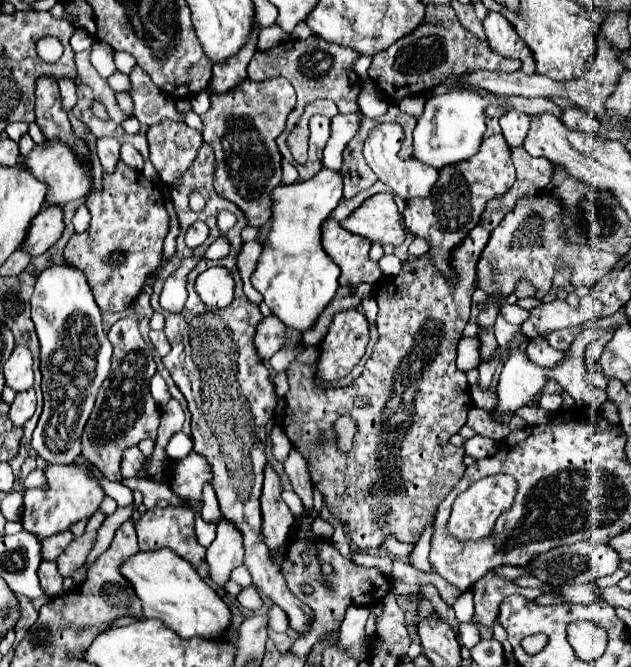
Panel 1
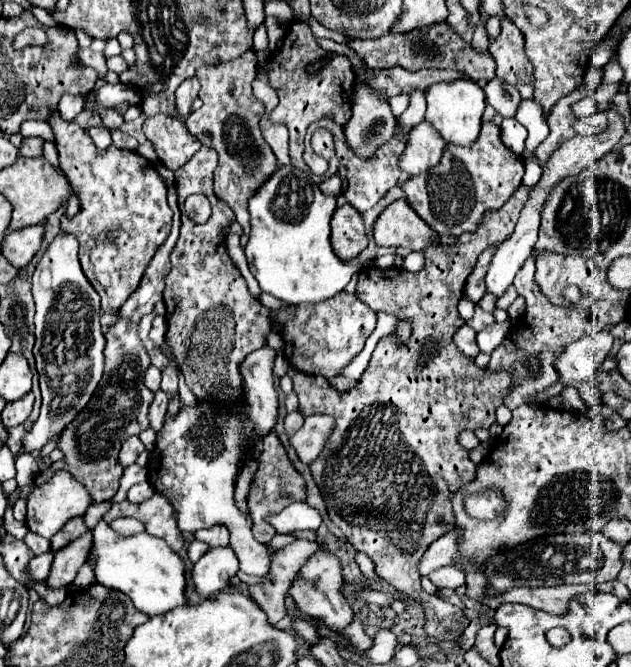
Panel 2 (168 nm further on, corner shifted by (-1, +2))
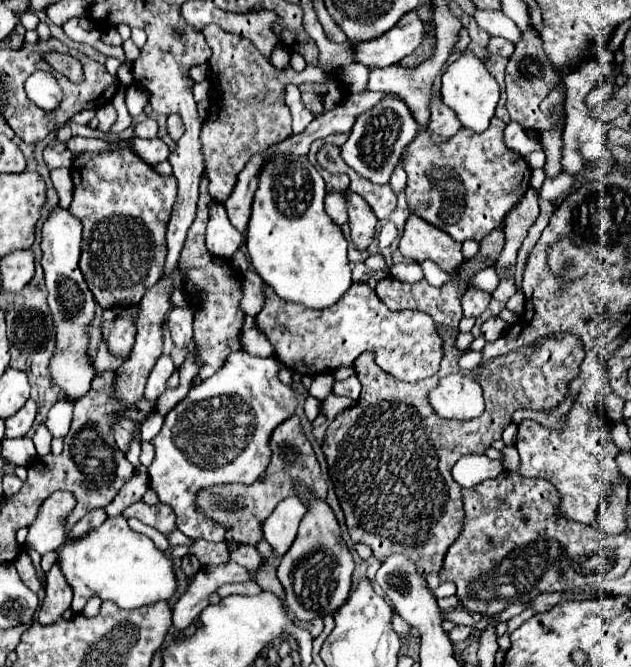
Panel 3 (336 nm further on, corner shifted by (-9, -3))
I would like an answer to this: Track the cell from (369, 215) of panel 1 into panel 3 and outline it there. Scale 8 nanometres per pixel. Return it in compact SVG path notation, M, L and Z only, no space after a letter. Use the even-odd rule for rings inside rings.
M417 215L409 217L399 241L399 251L403 257L415 263L431 259L447 273L453 273L455 267L463 261L461 243L453 241L447 233L429 225Z

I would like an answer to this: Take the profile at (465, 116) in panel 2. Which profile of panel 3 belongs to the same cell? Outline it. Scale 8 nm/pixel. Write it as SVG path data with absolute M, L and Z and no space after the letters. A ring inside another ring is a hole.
M463 51L463 55L447 67L447 71L441 77L441 83L443 103L447 103L447 107L451 107L457 113L461 125L477 133L485 131L491 117L495 115L495 107L499 101L499 83L485 69L483 61L473 51Z

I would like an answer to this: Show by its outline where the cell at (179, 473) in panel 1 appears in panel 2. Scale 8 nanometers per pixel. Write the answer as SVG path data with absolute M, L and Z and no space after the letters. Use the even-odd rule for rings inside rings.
M263 346L249 354L239 366L245 382L245 404L241 410L231 410L229 416L223 412L215 416L209 404L205 406L199 402L195 408L181 410L175 418L167 414L147 466L155 490L175 506L179 528L183 532L197 532L213 524L225 524L231 532L231 548L241 562L241 570L255 576L265 576L269 572L275 550L253 538L249 518L233 504L233 490L239 464L245 458L245 446L269 434L277 420L277 392L273 384L275 356L277 352L273 348Z

